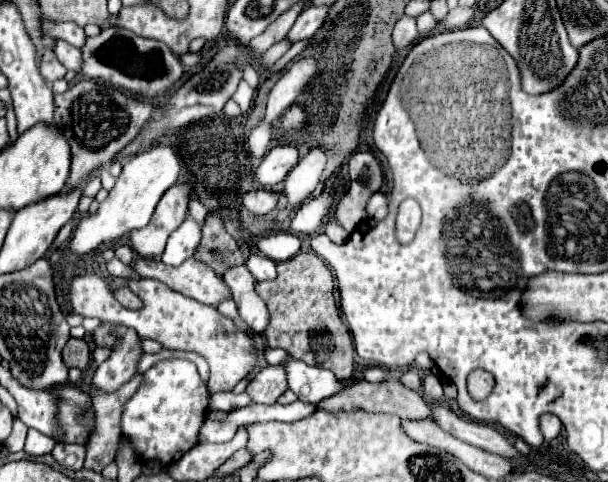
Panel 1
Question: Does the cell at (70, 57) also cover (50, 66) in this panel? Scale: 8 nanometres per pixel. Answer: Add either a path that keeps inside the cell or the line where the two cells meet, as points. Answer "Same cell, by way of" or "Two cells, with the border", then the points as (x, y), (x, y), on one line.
Two cells, with the border (54, 40), (53, 49), (55, 50), (56, 56), (58, 57), (58, 60), (68, 69)

